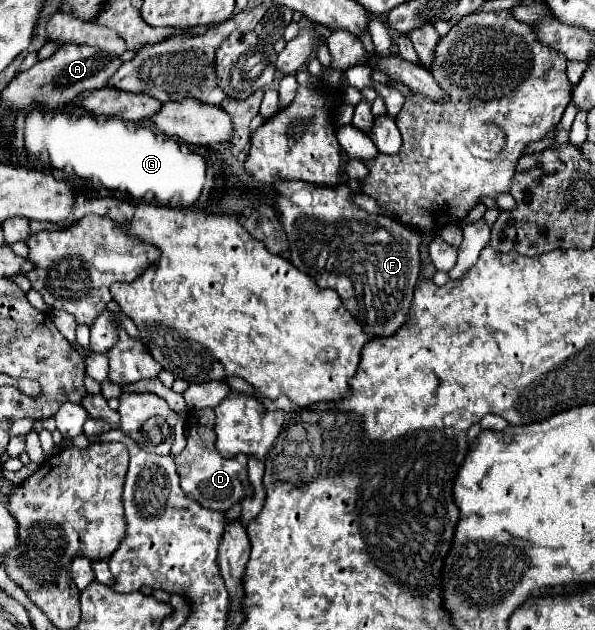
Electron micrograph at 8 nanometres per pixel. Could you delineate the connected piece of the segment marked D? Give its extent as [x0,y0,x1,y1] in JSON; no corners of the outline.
[174,410,252,512]

